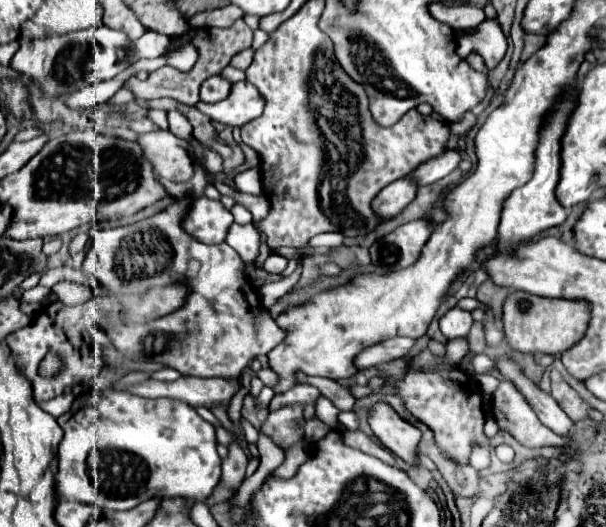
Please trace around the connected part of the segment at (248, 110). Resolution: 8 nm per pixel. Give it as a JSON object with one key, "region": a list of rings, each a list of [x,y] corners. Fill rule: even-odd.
{"region":[[[246,80],[232,84],[230,96],[220,102],[208,104],[199,101],[196,104],[198,110],[210,116],[212,120],[232,128],[240,128],[246,122],[258,118],[262,114],[262,106],[262,96]]]}

